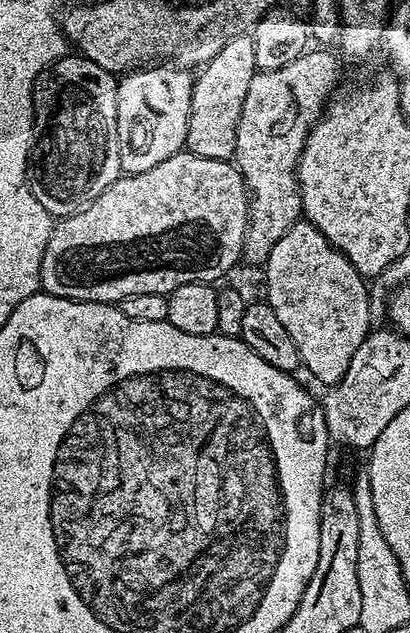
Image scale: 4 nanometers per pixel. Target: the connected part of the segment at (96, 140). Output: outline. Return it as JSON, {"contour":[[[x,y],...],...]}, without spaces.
{"contour":[[[68,55],[54,61],[35,80],[36,139],[31,147],[29,180],[37,203],[41,203],[52,218],[79,213],[120,177],[118,86],[116,74],[97,67],[97,63],[82,55]]]}

